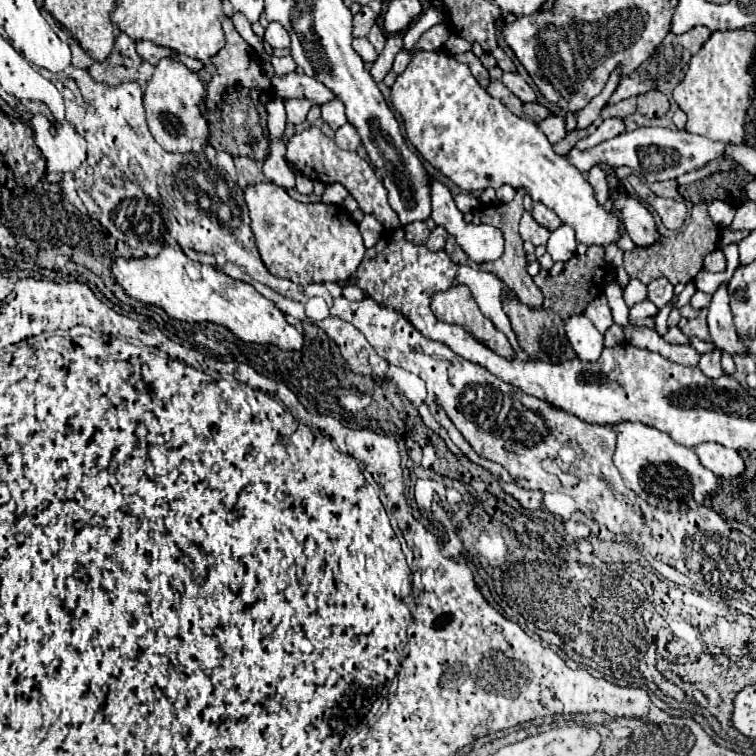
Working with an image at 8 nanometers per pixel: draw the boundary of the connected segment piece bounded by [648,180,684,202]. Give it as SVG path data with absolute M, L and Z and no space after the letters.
M666 180L666 182L656 182L656 184L648 184L648 188L652 192L656 192L656 196L664 196L664 198L674 198L684 202L684 198L678 194L678 182L676 180Z

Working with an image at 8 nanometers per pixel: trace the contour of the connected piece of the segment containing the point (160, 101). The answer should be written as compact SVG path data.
M162 58L144 90L144 110L154 140L168 152L202 152L208 142L208 122L200 110L204 84L182 62Z

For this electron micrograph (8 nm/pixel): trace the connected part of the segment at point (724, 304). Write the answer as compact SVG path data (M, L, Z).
M728 283L722 284L710 302L710 312L707 315L708 329L712 342L728 352L730 356L746 356L750 354L750 348L744 344L744 340L734 330L733 314L730 312L730 295Z

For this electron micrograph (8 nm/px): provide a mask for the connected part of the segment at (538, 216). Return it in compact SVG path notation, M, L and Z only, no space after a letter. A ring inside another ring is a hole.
M536 202L536 204L534 204L534 208L532 208L532 216L534 216L534 220L536 220L540 226L544 226L544 228L550 230L550 232L562 226L560 218L558 218L550 208L546 208L542 202Z

